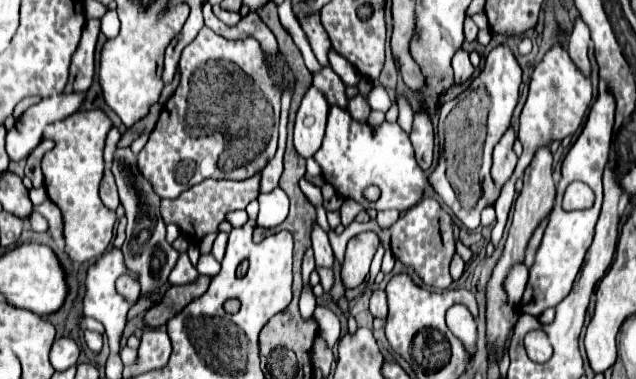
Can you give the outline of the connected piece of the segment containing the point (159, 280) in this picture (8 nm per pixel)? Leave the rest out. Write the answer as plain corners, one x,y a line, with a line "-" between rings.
118,148
114,154
112,174
118,184
118,196
122,206
126,208
128,228
126,228
126,242
122,246
124,264
130,272
134,272
142,284
142,296
148,296
152,290
166,284
168,274
172,272
174,264
180,258
180,252
172,248
172,244
166,242
166,224
162,224
162,218
158,216
158,196
154,196
154,190
150,188
148,180
142,180
142,174
136,166
136,156
130,148

